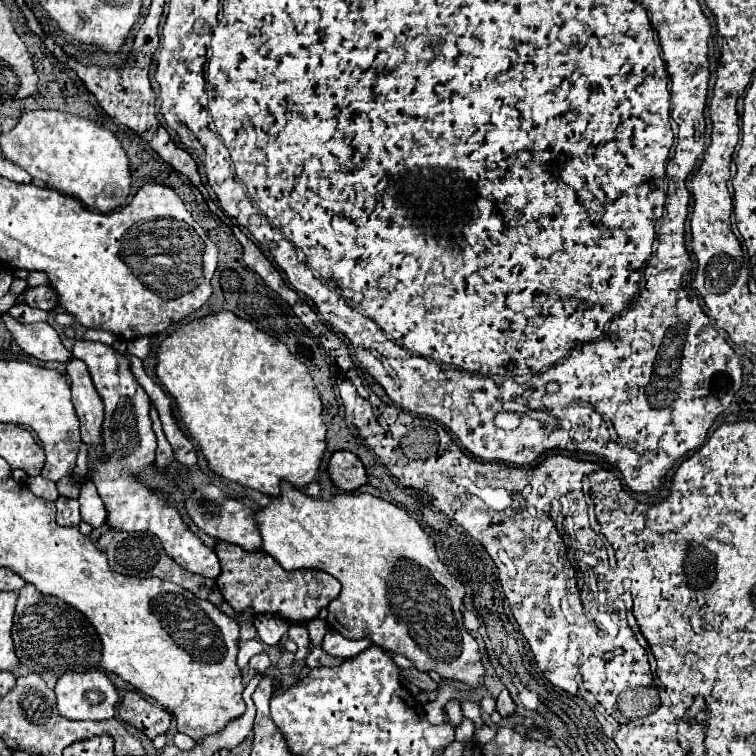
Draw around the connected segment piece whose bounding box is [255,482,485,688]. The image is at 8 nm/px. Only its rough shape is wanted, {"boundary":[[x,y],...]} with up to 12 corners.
{"boundary":[[291,484],[255,514],[327,626],[479,688],[465,586],[403,508]]}

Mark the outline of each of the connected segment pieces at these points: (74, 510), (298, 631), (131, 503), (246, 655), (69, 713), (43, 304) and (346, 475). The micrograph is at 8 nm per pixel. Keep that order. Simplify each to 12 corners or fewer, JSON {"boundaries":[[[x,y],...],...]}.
{"boundaries":[[[57,498],[57,524],[81,522],[79,500]],[[291,626],[289,638],[297,644],[295,658],[305,658],[311,644],[307,628]],[[77,340],[105,402],[89,476],[107,524],[153,532],[181,568],[215,580],[217,554],[137,474],[155,462],[151,400],[127,356]],[[257,638],[239,640],[239,668],[245,660],[263,652],[263,644]],[[99,670],[61,676],[57,708],[69,720],[115,716],[119,694]],[[45,284],[27,288],[19,300],[45,312],[57,308],[57,292]],[[351,452],[329,460],[333,484],[353,492],[367,484],[361,460]]]}

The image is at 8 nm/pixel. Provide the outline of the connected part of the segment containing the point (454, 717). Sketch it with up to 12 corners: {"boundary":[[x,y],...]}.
{"boundary":[[447,702],[445,710],[453,728],[463,722],[459,702]]}

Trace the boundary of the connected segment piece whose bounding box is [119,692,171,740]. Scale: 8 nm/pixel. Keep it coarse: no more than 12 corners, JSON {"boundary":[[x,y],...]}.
{"boundary":[[127,692],[121,720],[151,740],[169,730],[169,714],[139,692]]}

